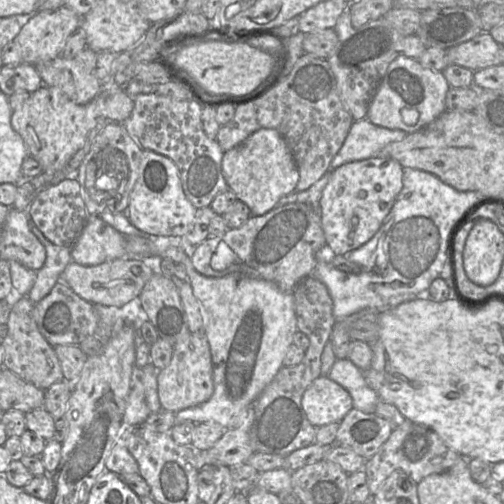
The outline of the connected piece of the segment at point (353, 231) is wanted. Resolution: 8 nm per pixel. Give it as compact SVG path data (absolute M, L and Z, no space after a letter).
M372 157L330 169L319 205L326 245L333 254L345 255L376 234L402 190L402 177L402 165L389 157Z

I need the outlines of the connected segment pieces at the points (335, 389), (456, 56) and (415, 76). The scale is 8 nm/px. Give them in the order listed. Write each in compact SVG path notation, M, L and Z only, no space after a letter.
M327 375L315 379L302 396L302 408L316 428L339 422L353 408L349 392Z
M482 32L473 39L445 49L449 65L458 65L477 71L502 64L500 45L488 32Z
M399 56L389 64L369 105L366 118L383 128L401 130L407 134L416 132L447 110L445 99L449 89L440 71L424 68L416 59Z

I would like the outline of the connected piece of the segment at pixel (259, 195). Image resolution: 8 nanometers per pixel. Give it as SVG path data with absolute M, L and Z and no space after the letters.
M260 129L250 135L237 147L224 152L222 173L228 188L233 191L240 202L251 210L252 216L262 216L277 207L278 201L292 194L299 181L299 171L293 155L282 135L274 129Z

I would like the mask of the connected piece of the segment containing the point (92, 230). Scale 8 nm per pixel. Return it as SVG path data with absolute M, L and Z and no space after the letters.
M89 215L71 248L71 259L83 266L97 266L115 259L133 259L127 250L126 235L105 223L99 216Z

